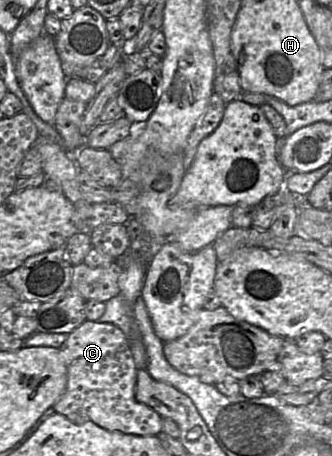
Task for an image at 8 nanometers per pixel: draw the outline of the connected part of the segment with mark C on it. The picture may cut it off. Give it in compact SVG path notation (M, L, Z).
M85 320L68 334L60 348L67 368L67 387L62 396L53 405L54 411L76 422L92 422L112 432L142 437L156 437L162 431L162 418L147 405L135 398L137 367L133 358L128 337L120 328L111 323Z

